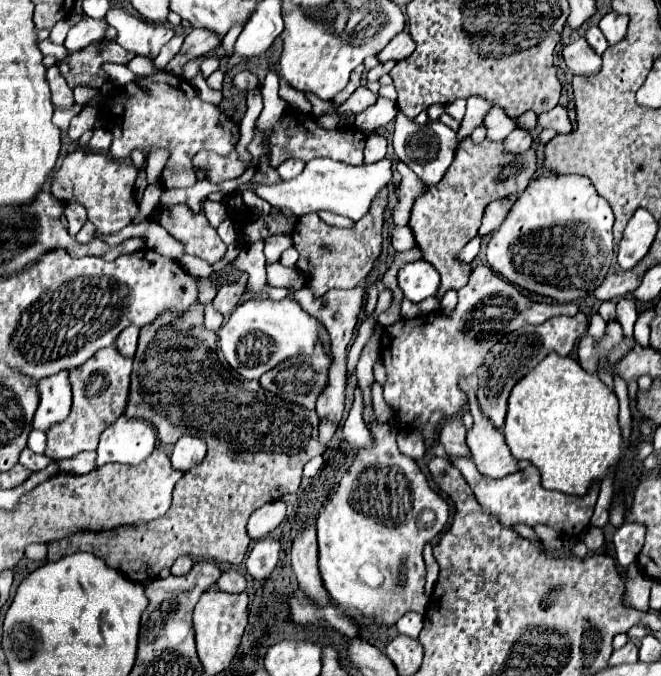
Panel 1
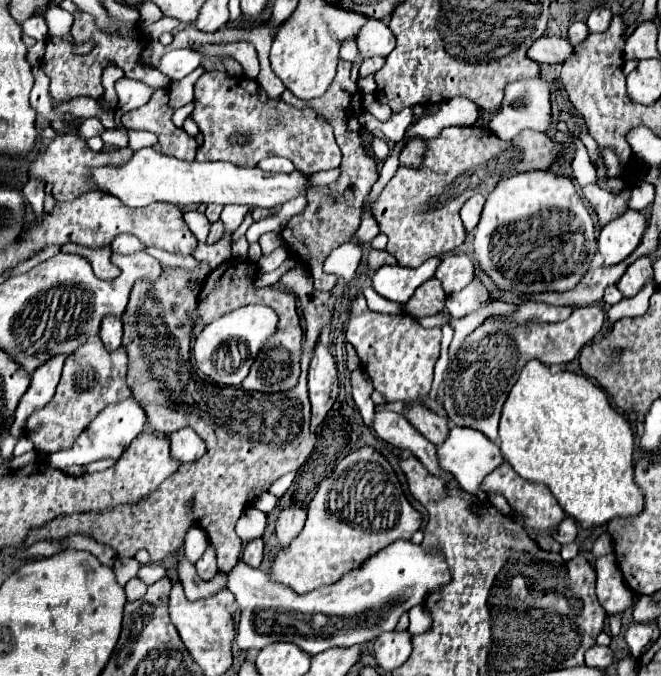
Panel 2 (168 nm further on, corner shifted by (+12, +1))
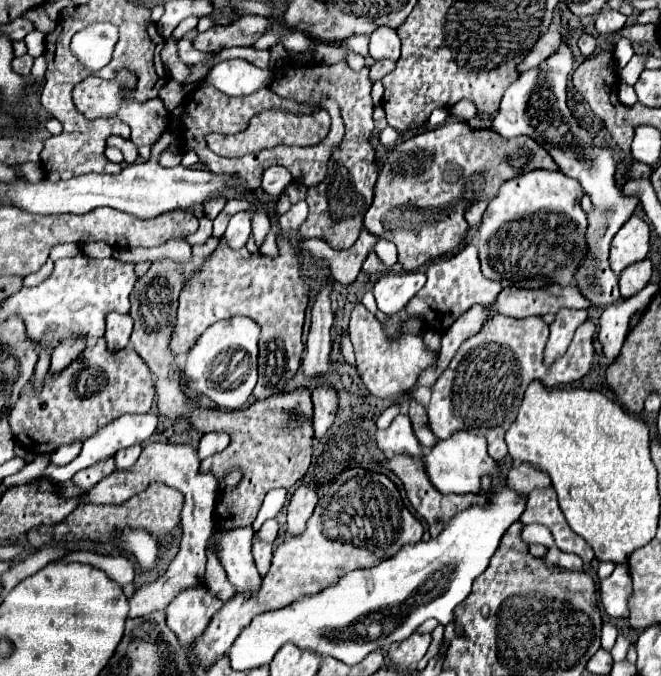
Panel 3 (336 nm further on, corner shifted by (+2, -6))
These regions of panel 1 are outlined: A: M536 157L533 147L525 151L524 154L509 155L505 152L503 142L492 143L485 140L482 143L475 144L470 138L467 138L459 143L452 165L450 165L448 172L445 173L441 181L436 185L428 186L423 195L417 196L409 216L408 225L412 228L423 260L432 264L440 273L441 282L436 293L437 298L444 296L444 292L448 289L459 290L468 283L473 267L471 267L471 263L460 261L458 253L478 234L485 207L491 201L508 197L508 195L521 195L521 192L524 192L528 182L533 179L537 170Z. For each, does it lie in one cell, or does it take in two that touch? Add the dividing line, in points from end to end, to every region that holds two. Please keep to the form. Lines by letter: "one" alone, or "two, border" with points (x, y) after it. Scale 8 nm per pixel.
A: one

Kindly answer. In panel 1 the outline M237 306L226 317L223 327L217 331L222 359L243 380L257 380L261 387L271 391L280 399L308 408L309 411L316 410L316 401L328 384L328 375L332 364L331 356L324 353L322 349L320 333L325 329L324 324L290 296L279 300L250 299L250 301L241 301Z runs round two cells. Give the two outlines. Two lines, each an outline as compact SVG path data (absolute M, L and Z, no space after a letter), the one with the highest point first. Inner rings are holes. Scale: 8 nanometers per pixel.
M290 296L279 300L270 298L250 299L250 301L241 301L237 306L226 317L223 327L217 331L217 337L220 356L243 380L258 381L264 373L271 371L285 359L291 359L299 355L313 355L317 344L322 343L320 333L325 329L324 324Z
M317 344L313 355L299 355L285 359L271 371L264 373L258 380L261 387L286 402L308 408L309 411L316 410L316 401L328 384L328 375L332 364L331 356L324 353L322 346L322 344Z

